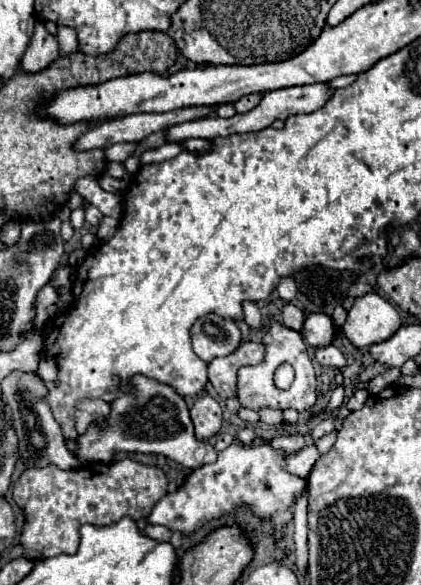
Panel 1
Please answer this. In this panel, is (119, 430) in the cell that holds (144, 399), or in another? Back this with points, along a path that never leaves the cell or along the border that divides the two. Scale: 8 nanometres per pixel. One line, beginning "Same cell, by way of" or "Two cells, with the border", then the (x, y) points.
Same cell, by way of (131, 415)

